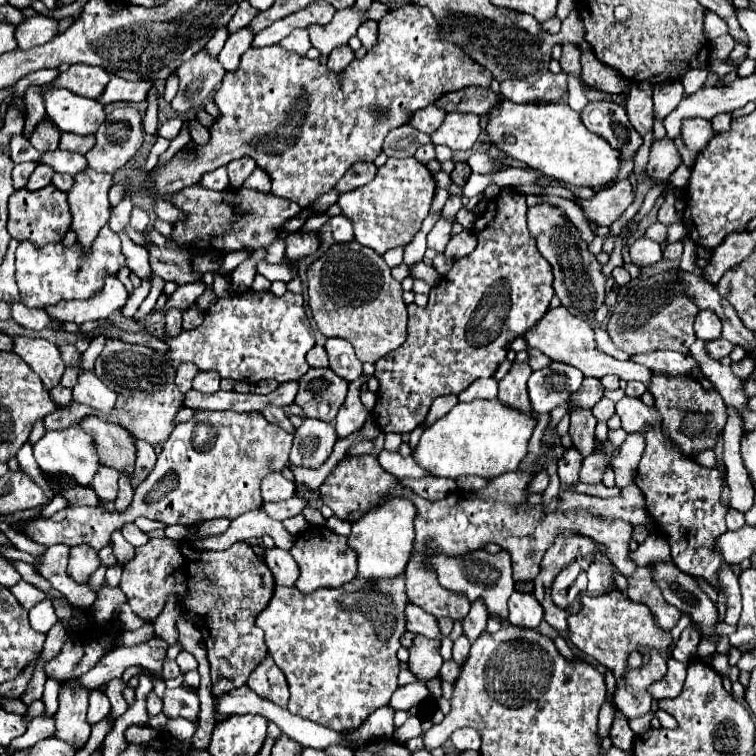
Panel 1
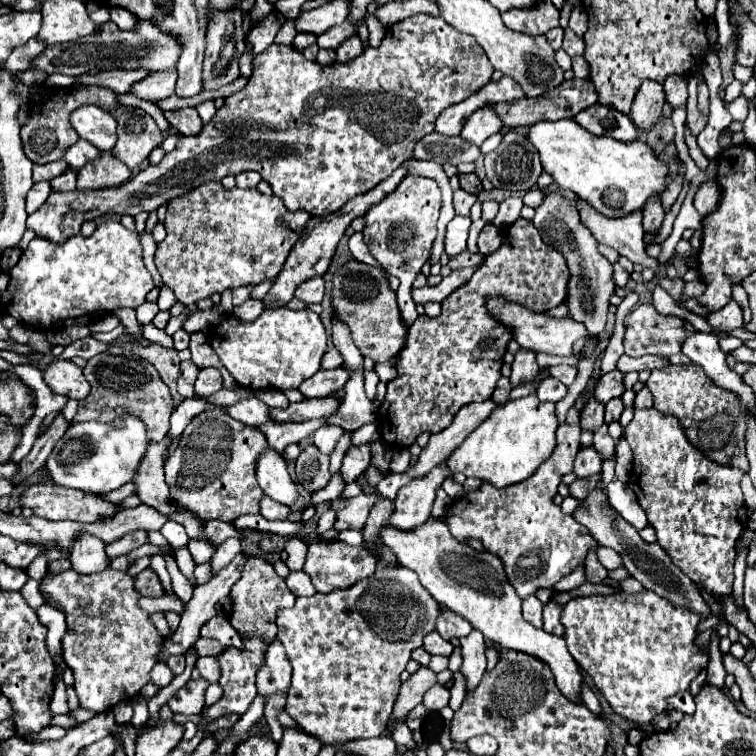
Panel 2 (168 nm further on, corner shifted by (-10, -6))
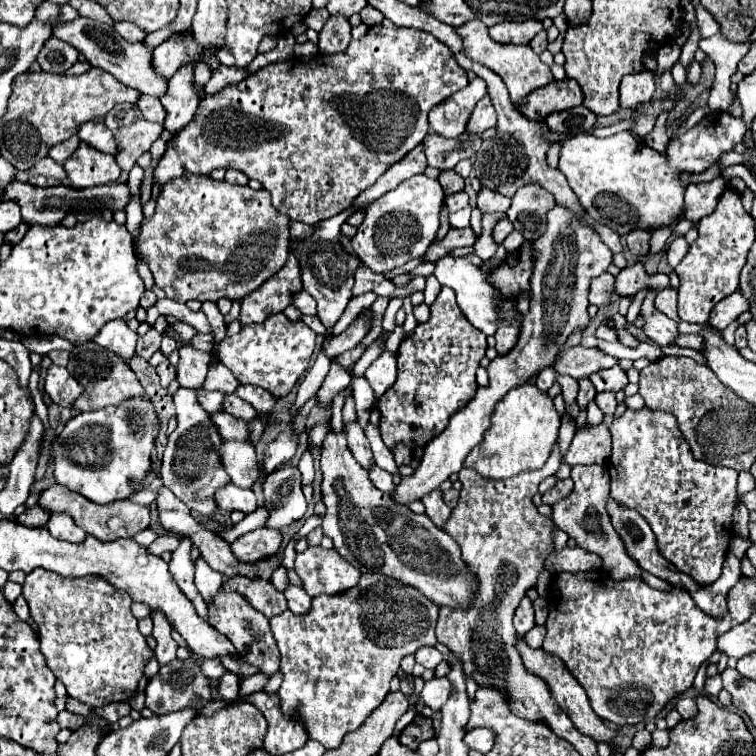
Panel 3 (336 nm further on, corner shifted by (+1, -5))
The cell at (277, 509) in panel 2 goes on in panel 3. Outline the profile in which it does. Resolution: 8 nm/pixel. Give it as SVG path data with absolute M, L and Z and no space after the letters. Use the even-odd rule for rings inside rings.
M225 485L217 491L217 507L225 509L225 511L243 511L243 513L251 513L257 509L257 501L251 489L241 489L235 485Z

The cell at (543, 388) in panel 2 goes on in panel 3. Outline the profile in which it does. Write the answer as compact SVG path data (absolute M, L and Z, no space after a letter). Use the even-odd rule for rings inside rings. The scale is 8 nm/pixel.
M547 367L547 369L543 369L539 375L537 375L537 379L535 379L535 385L541 389L541 391L547 391L553 383L555 383L555 371L551 369L551 367Z

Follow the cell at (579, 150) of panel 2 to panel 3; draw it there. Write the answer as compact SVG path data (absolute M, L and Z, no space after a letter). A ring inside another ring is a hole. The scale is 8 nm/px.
M709 113L703 117L695 127L687 129L681 135L673 135L667 149L663 153L643 145L637 141L631 133L621 131L607 139L597 139L593 135L575 135L563 141L561 145L561 159L559 159L559 171L567 177L573 193L577 195L583 209L601 225L611 227L619 235L627 235L633 229L661 229L671 225L673 221L679 221L685 211L683 193L691 181L683 179L683 173L703 173L711 165L717 165L721 161L723 153L733 151L737 143L743 143L747 133L745 121L729 115L729 113Z

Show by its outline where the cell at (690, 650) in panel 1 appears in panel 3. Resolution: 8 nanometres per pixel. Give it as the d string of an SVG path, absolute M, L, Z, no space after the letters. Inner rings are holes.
M627 409L609 425L613 435L613 453L609 457L611 497L625 507L635 509L653 529L661 555L681 573L691 575L697 583L713 583L721 575L721 565L733 537L731 515L737 503L737 473L729 467L713 467L693 457L685 437L677 427L677 419L665 411Z

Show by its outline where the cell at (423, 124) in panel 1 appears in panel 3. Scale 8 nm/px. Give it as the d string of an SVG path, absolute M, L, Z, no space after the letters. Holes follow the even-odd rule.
M475 77L469 81L469 85L453 97L447 97L441 105L435 105L429 113L429 125L437 135L443 137L457 137L465 131L467 121L473 113L475 103L487 95L487 85L483 79Z

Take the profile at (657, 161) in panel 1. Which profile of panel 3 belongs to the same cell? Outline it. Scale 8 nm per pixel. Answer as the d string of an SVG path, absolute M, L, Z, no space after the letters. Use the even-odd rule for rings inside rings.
M633 231L627 235L627 247L635 257L645 257L649 251L649 233L647 231Z

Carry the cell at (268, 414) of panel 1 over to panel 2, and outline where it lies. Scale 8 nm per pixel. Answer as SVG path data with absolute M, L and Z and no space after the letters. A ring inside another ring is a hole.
M248 398L248 400L242 400L238 404L232 404L226 408L226 412L232 418L236 418L248 426L262 426L262 424L272 422L270 406L258 398Z

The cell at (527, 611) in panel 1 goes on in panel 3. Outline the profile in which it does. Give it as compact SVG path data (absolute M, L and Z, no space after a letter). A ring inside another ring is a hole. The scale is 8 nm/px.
M527 597L519 603L519 607L517 607L517 611L515 611L513 623L515 623L515 629L517 629L517 635L519 635L519 637L525 637L525 633L535 627L533 603L531 603Z

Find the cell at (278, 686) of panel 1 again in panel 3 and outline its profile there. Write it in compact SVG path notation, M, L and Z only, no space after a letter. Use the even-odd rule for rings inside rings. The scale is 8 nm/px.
M221 587L219 593L213 597L213 601L207 605L207 611L209 611L209 625L213 625L219 633L225 633L225 637L233 641L233 647L247 663L257 665L259 671L267 675L279 671L279 653L273 633L269 629L269 619L263 617L263 613L257 613L257 609L253 609L249 601L245 601L245 597L233 591L225 591Z

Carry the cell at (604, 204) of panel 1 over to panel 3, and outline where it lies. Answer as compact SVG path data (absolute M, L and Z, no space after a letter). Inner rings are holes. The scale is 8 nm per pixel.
M481 187L481 191L477 193L477 209L481 213L497 213L497 211L507 211L509 207L509 199L499 195L499 193L493 193L485 187Z

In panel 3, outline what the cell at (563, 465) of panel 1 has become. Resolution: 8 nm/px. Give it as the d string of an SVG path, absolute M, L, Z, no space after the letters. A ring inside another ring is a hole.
M585 423L575 431L573 443L565 455L565 463L573 465L605 465L611 453L611 433L605 423L589 425Z

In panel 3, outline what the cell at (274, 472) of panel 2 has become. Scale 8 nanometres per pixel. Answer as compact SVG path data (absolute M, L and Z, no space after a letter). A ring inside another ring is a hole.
M223 441L219 447L221 463L231 477L231 483L243 489L251 489L261 479L261 467L255 457L255 447L247 441Z

